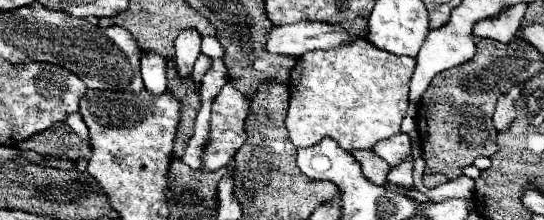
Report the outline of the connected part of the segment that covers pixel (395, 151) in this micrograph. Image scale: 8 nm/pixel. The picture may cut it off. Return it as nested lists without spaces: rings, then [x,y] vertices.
[[[406,134],[392,136],[392,140],[382,140],[380,144],[376,144],[374,152],[382,160],[386,160],[392,168],[398,166],[400,162],[404,162],[408,158],[408,152],[410,152],[410,148],[406,148]]]

